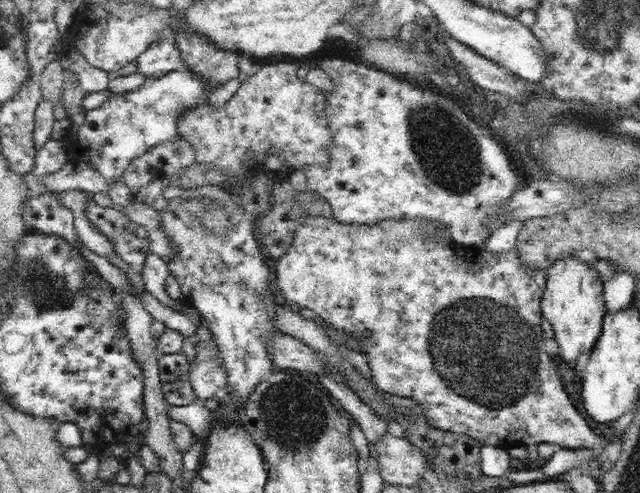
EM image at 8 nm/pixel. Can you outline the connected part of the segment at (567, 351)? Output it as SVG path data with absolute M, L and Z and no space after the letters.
M578 253L557 258L547 268L546 286L540 306L543 317L554 329L556 342L560 347L558 358L567 363L576 363L579 354L590 352L601 332L601 322L608 310L603 280L591 263L581 260Z

